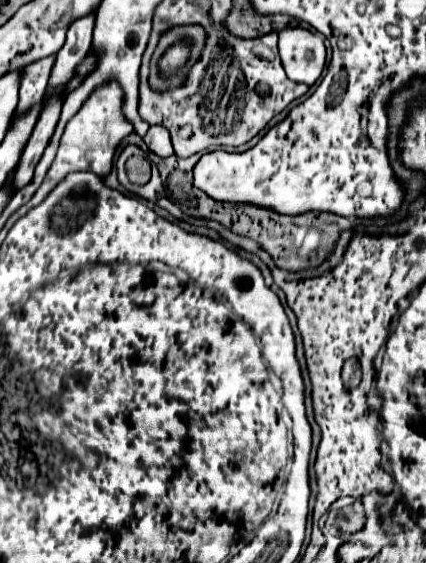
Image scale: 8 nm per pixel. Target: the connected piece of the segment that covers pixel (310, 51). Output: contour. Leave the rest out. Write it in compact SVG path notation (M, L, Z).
M300 27L284 29L278 37L278 49L286 75L296 83L314 85L326 63L326 47L322 37Z

